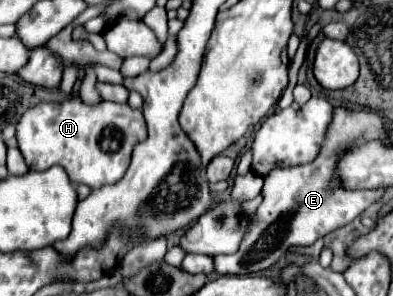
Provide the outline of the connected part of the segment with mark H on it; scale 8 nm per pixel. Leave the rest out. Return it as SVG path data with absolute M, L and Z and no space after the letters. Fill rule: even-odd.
M69 99L63 103L41 103L29 109L17 125L17 141L21 143L21 153L33 171L47 171L53 165L61 165L69 173L71 181L85 183L89 187L103 187L105 183L117 183L129 167L135 143L143 141L145 137L147 137L147 127L141 109L131 109L127 103L119 105L109 101L103 101L93 107L85 105L81 99ZM111 141L119 143L117 151L109 149Z

